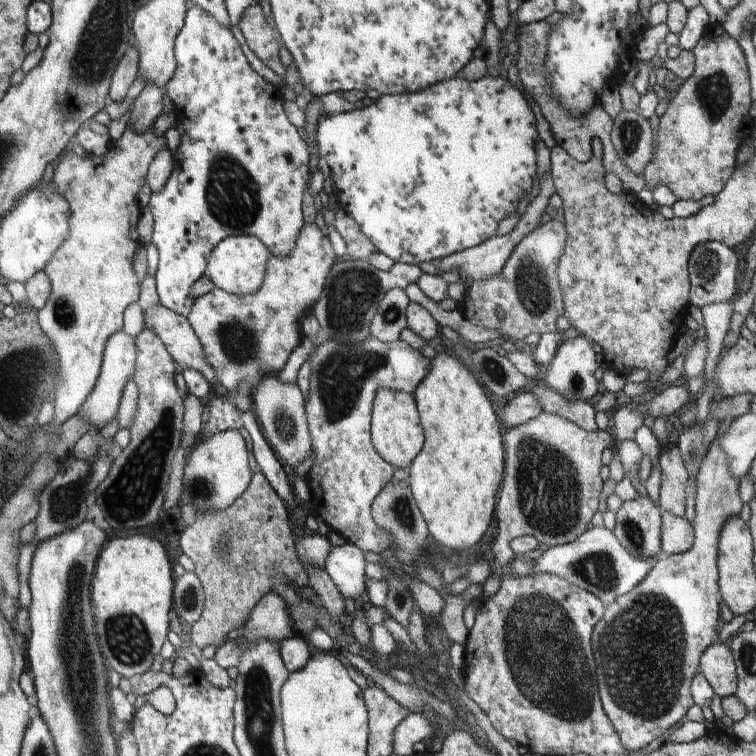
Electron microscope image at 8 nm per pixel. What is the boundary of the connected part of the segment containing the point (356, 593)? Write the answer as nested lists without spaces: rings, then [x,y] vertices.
[[[346,543],[342,547],[334,547],[323,569],[334,582],[340,595],[345,598],[352,598],[356,601],[366,591],[366,574],[364,567],[364,552],[356,545]]]

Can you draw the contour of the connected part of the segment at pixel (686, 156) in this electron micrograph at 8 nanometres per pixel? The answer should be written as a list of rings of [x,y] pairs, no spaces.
[[[709,24],[692,54],[696,61],[694,73],[678,88],[668,109],[660,117],[656,154],[642,172],[647,189],[653,190],[656,185],[665,185],[680,201],[698,201],[704,196],[718,195],[737,168],[738,150],[751,137],[755,128],[749,114],[753,102],[749,69],[738,42],[723,30],[721,24]]]

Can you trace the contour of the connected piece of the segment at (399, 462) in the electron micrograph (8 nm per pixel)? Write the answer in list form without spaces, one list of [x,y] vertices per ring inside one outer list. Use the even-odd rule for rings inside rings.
[[[391,389],[376,392],[371,415],[371,442],[383,460],[395,470],[407,471],[414,458],[423,450],[425,435],[412,394]]]

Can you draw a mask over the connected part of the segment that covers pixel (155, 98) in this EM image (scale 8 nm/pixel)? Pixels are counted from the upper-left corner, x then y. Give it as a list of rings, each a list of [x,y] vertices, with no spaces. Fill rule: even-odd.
[[[146,84],[134,101],[134,108],[132,108],[127,128],[132,126],[138,134],[142,134],[150,126],[154,126],[156,118],[163,112],[162,100],[166,93],[164,88]]]

